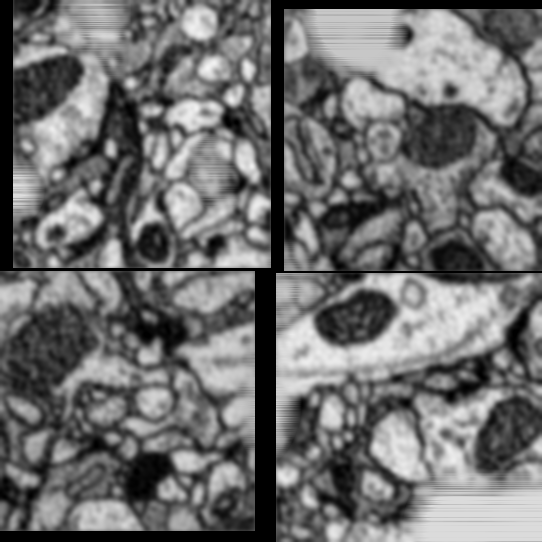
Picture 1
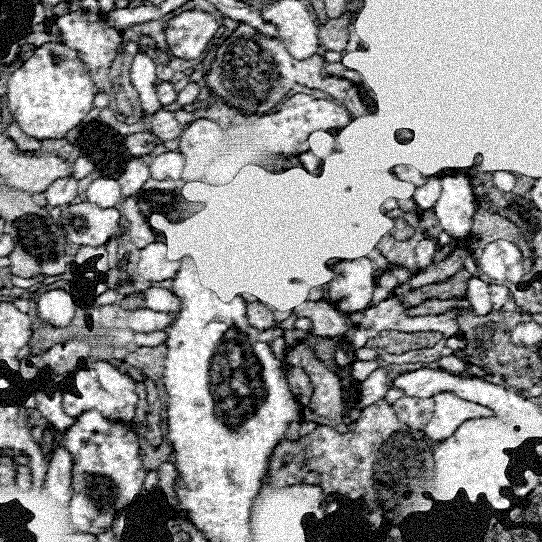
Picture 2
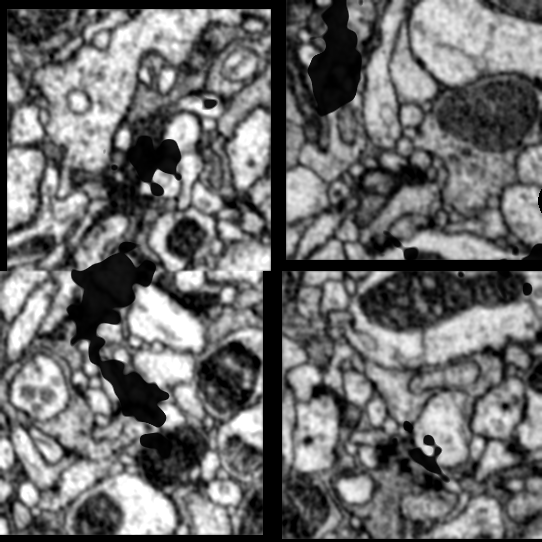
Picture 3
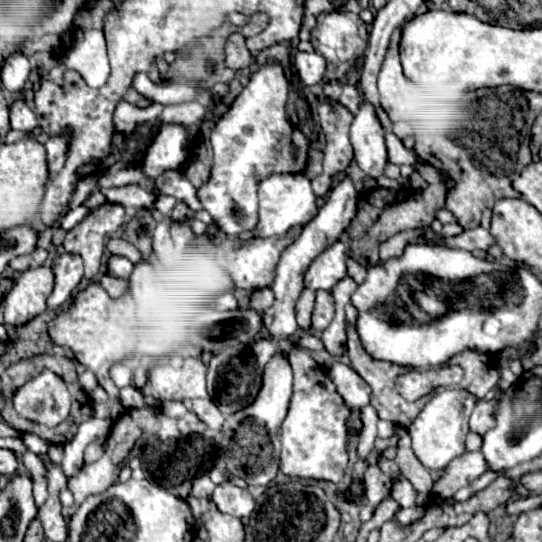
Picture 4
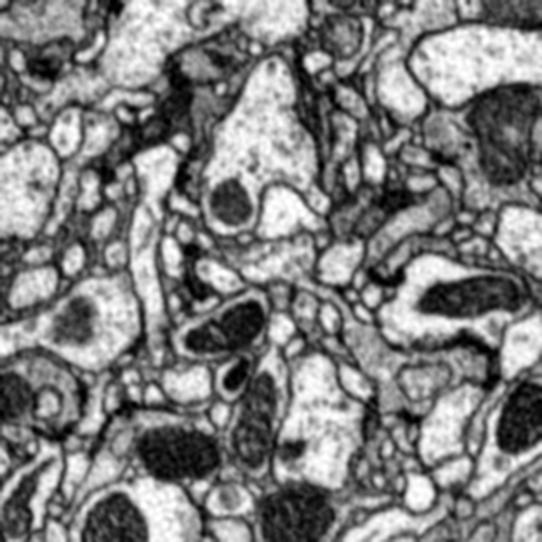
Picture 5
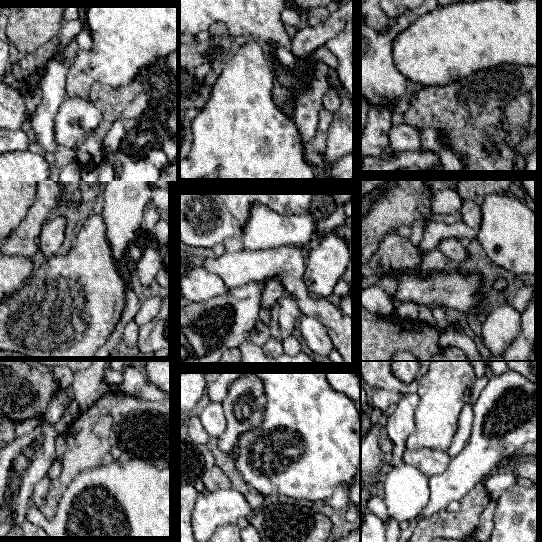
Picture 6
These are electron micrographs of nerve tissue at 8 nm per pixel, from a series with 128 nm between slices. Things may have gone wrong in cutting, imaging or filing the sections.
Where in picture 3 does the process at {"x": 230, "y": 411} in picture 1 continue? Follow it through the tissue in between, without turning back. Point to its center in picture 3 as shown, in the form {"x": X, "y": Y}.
{"x": 305, "y": 381}

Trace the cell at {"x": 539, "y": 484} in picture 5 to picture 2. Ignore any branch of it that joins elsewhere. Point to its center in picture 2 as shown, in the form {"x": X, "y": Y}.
{"x": 23, "y": 477}

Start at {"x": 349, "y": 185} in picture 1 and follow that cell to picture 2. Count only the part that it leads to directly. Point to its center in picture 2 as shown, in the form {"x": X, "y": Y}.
{"x": 373, "y": 390}

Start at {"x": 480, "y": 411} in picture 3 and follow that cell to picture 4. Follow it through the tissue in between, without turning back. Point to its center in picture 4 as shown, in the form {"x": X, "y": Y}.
{"x": 483, "y": 418}

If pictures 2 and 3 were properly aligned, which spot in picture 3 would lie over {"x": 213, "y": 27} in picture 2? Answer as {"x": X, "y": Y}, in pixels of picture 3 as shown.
{"x": 36, "y": 367}

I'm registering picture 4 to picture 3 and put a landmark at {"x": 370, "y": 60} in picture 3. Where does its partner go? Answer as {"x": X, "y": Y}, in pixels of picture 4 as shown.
{"x": 356, "y": 72}

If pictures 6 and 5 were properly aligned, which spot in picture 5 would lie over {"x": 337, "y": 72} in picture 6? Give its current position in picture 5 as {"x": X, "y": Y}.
{"x": 365, "y": 83}

